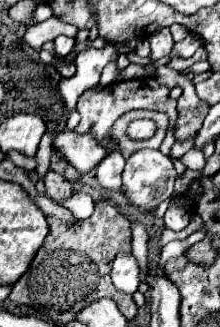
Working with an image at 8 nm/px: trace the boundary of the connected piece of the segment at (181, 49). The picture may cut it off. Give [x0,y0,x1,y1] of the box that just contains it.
[155,34,201,68]

